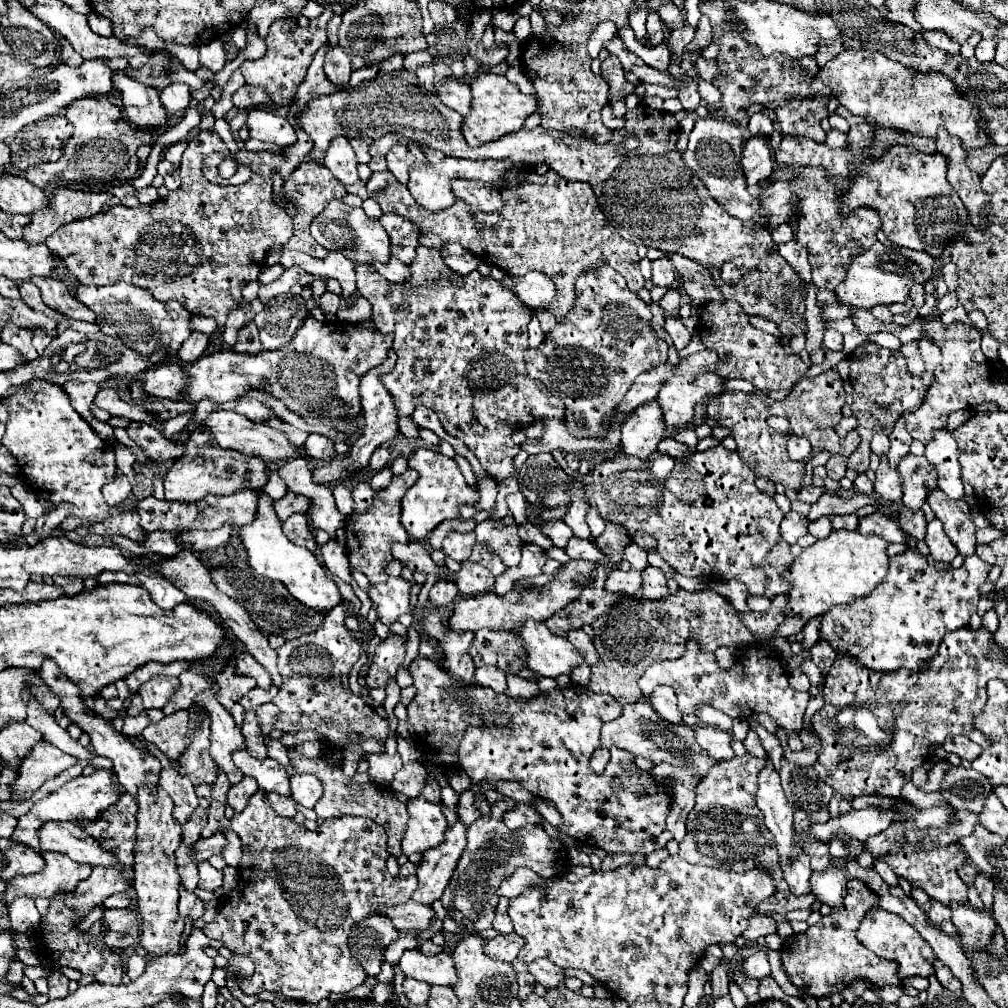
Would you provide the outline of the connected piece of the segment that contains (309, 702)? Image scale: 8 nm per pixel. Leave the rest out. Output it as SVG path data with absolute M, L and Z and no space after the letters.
M347 604L333 608L325 614L323 624L317 632L287 640L279 650L279 672L283 682L273 704L279 708L275 718L275 728L283 732L297 732L303 728L313 728L319 732L319 740L327 744L349 744L347 734L359 732L363 738L385 740L389 734L389 722L381 718L363 698L349 690L349 670L361 656L361 646L357 638L345 628Z

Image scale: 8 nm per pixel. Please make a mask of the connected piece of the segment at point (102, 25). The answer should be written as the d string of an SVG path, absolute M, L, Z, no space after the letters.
M91 12L91 14L87 16L87 22L89 22L89 28L91 28L95 34L99 34L99 36L113 36L111 20L107 20L107 18Z

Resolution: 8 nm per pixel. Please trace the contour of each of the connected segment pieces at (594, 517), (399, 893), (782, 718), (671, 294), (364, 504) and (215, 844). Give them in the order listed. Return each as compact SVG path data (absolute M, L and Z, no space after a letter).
M589 508L587 510L587 524L589 524L589 528L591 528L591 536L599 536L601 532L603 532L603 528L605 528L605 522L601 520L601 516L595 512L595 508Z
M259 790L255 796L251 796L247 808L241 812L241 814L235 814L231 818L231 828L239 834L241 842L243 842L243 858L241 858L241 864L239 864L239 886L235 890L231 890L229 894L225 894L221 898L221 908L219 908L219 914L217 918L207 924L203 928L205 936L207 938L213 938L213 932L221 932L221 942L225 948L229 948L233 954L243 954L243 956L249 956L253 962L255 962L255 972L253 976L249 976L247 980L243 980L243 984L239 984L239 988L245 992L245 994L259 994L263 990L271 990L271 992L279 992L279 994L285 994L289 1000L297 1000L297 1002L321 1002L323 998L329 998L331 994L347 994L349 990L357 988L363 984L363 980L367 978L363 966L359 964L359 960L349 952L349 946L347 946L347 938L349 938L349 930L353 924L365 920L367 916L373 914L373 908L371 908L371 896L387 896L389 900L395 900L395 902L403 902L403 900L409 900L411 894L415 892L417 888L417 876L407 876L407 878L395 878L389 874L387 870L387 858L389 858L389 852L387 852L387 834L383 830L383 826L379 826L377 822L373 822L371 818L365 818L365 816L343 816L343 818L333 818L333 820L327 820L319 826L317 832L309 832L303 824L295 824L291 818L281 818L281 816L275 816L275 812L271 812L271 808L267 808L267 802L263 800L265 792Z
M695 644L685 646L687 652L677 660L655 662L647 668L647 672L639 678L639 688L645 696L653 692L657 686L671 686L679 698L679 710L683 714L693 714L699 702L707 702L721 712L727 712L731 718L751 716L765 712L777 720L777 724L787 734L799 734L803 728L803 714L809 702L807 692L795 692L787 682L787 670L779 664L777 654L769 650L761 650L761 644L753 644L745 648L745 664L735 664L731 670L721 670L715 662L713 654L703 654L695 648Z
M669 288L667 294L663 296L663 300L659 302L659 306L665 310L667 316L675 316L679 306L681 306L681 294L675 288Z
M361 482L361 484L357 484L355 488L353 488L353 502L355 502L355 506L353 506L353 514L357 512L365 512L369 506L371 506L371 500L373 500L373 488L369 486L369 484L365 484L365 482Z
M217 832L215 836L211 836L207 840L199 840L197 848L195 848L195 856L193 856L195 862L203 862L203 860L209 860L215 854L221 854L225 844L227 844L227 840L221 832Z

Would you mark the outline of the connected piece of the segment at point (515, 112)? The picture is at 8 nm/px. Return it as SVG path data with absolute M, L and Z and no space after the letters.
M481 72L471 82L471 92L473 92L471 112L463 118L463 126L461 126L461 132L469 146L481 146L481 144L499 140L505 134L517 132L519 128L523 128L525 118L537 108L537 102L533 96L523 94L505 76L495 76L489 72Z

